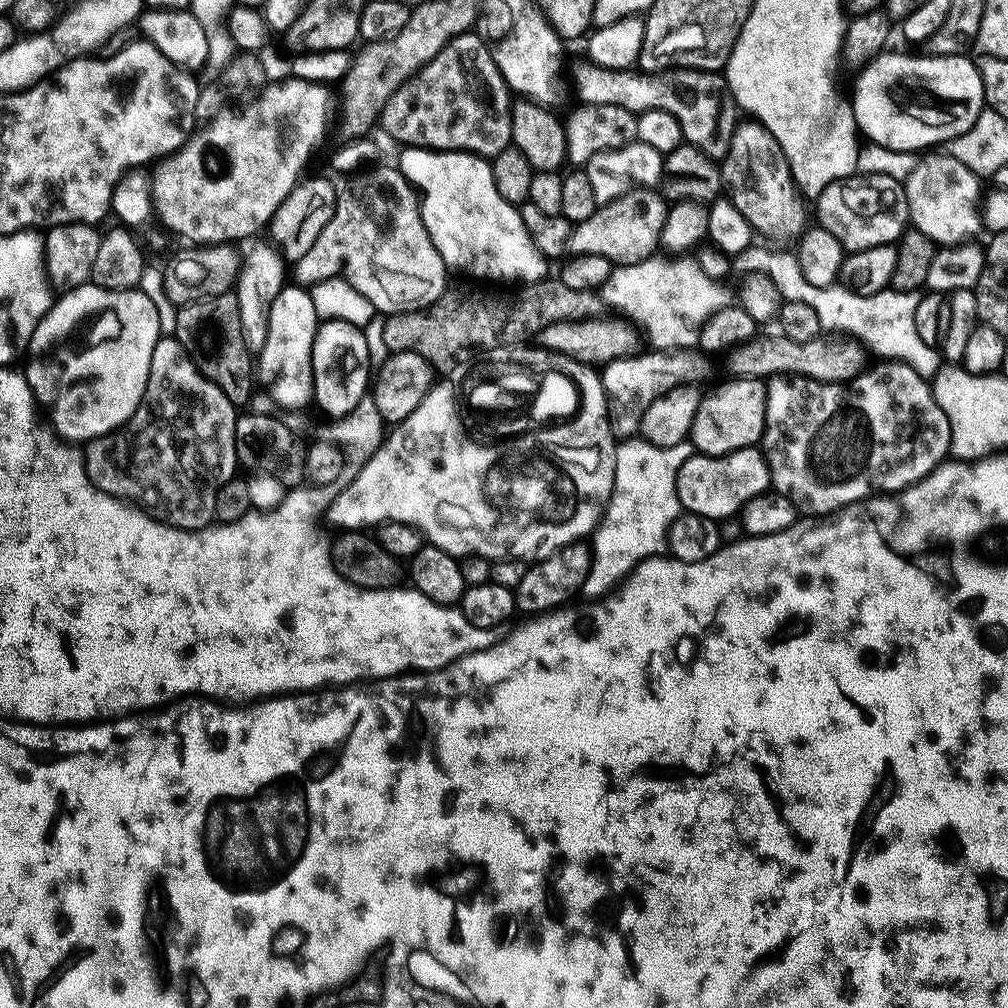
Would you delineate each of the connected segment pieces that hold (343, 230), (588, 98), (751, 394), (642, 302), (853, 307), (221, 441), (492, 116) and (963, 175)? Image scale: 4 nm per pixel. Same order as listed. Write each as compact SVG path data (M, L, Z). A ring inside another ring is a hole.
M376 167L353 175L353 180L337 191L336 209L330 222L326 222L326 230L318 234L318 242L294 264L295 283L311 286L320 280L344 277L362 298L372 303L377 313L430 307L446 289L441 253L430 242L422 222L418 194L399 167Z
M591 62L583 63L576 68L576 92L585 105L622 106L637 114L643 112L646 106L666 110L678 118L685 145L692 145L715 162L723 161L738 123L738 109L735 100L726 99L726 81L720 72L699 72L696 68L679 68L661 74L643 74L638 70L612 72ZM723 116L724 135L716 136Z
M731 378L726 384L720 385L712 393L705 395L698 406L698 414L694 414L694 426L690 443L701 456L725 456L734 450L742 450L759 445L764 438L766 426L766 398L768 386L760 378Z
M659 256L631 265L613 267L611 276L600 289L607 307L614 307L648 338L657 351L690 350L699 345L701 328L720 308L728 307L730 297L717 279L706 276L697 259L675 257L671 263Z
M751 244L733 257L732 268L735 273L742 272L744 276L763 274L772 279L783 301L803 302L815 310L823 331L850 337L865 349L880 355L877 357L881 359L897 359L900 363L908 364L924 380L931 381L940 372L944 362L941 351L926 345L915 329L915 311L921 297L917 291L887 288L878 294L860 295L841 284L832 284L827 288L814 286L806 277L795 253L778 252L758 244Z
M161 335L150 358L146 394L136 413L116 431L87 441L83 449L84 465L92 484L115 500L131 502L142 509L145 516L152 516L163 524L191 532L209 527L216 520L214 502L218 490L238 472L234 438L238 409L231 399L221 385L196 369L195 362L175 335Z
M475 31L464 32L458 38L454 38L446 45L439 54L435 56L430 62L426 62L426 66L422 66L417 75L410 77L401 86L398 91L390 97L388 103L384 105L382 111L378 115L378 124L384 127L384 132L388 136L393 136L397 140L397 145L411 146L413 148L435 148L438 152L471 152L473 156L482 156L491 158L497 156L502 150L506 150L512 144L512 106L513 101L508 100L510 97L510 89L508 83L502 78L502 74L498 70L498 66L492 57L492 49L486 43L476 37Z
M934 152L921 157L904 181L909 223L934 244L953 247L967 243L983 229L980 209L981 179L947 152Z

